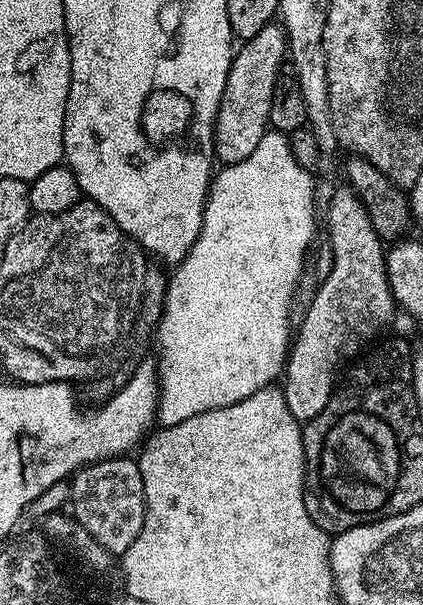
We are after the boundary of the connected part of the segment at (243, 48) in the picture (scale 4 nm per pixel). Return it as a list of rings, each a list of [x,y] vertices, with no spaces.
[[[276,22],[262,26],[254,38],[243,41],[235,49],[216,119],[216,160],[221,165],[250,158],[250,153],[258,147],[258,142],[262,142],[265,132],[269,131],[270,102],[274,98],[274,86],[285,67],[287,54],[288,36]]]

